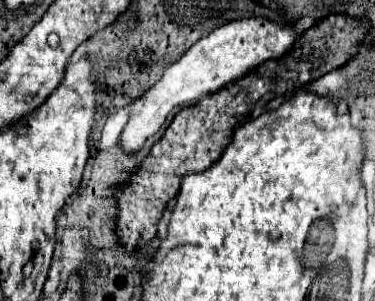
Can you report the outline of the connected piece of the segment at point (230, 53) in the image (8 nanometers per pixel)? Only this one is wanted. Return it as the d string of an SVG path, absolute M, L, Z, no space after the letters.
M244 18L212 30L208 36L200 38L178 62L168 66L162 78L132 102L130 118L118 142L122 152L128 156L140 152L146 138L162 128L172 108L184 102L194 104L204 96L214 94L228 82L238 80L238 76L244 76L246 72L250 72L250 68L254 68L254 64L260 64L262 60L274 60L274 56L282 56L282 52L286 52L286 48L290 48L296 38L298 36L292 26L280 26L266 18Z

